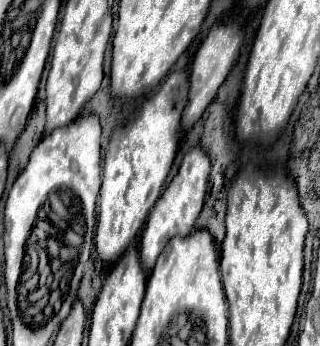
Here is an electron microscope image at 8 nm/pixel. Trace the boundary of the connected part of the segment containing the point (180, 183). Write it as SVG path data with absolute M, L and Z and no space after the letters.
M195 147L185 155L177 175L173 177L173 181L167 185L167 189L163 191L163 195L155 203L155 207L153 207L149 219L147 219L147 225L145 225L143 233L141 233L139 255L141 255L141 263L143 263L145 271L151 271L155 267L155 261L157 261L159 253L163 251L163 247L167 245L167 241L171 237L175 237L175 235L187 237L193 231L195 219L199 217L199 213L203 209L207 177L209 177L209 157L207 157L207 153L203 149Z

